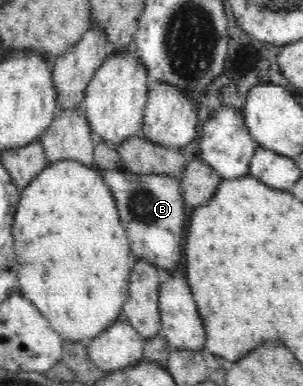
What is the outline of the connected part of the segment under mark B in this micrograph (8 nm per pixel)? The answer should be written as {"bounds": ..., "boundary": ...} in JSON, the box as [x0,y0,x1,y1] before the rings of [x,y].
{"bounds":[101,170,185,273],"boundary":[[[103,170],[101,173],[115,198],[135,259],[145,260],[163,273],[174,269],[183,255],[181,249],[185,233],[185,202],[179,178],[147,173],[137,175],[128,170]]]}

